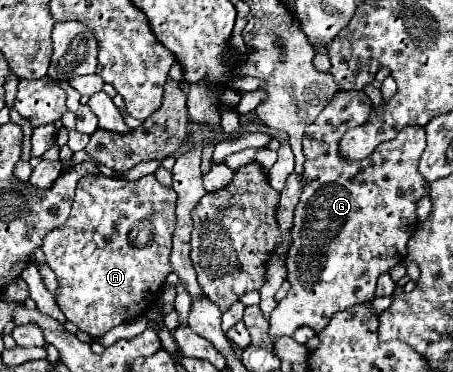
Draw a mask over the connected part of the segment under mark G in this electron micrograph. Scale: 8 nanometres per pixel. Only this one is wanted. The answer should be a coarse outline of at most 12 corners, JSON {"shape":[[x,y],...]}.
{"shape":[[338,90],[304,132],[290,292],[272,344],[372,302],[426,192],[422,126],[362,162],[338,142],[370,98]]}

